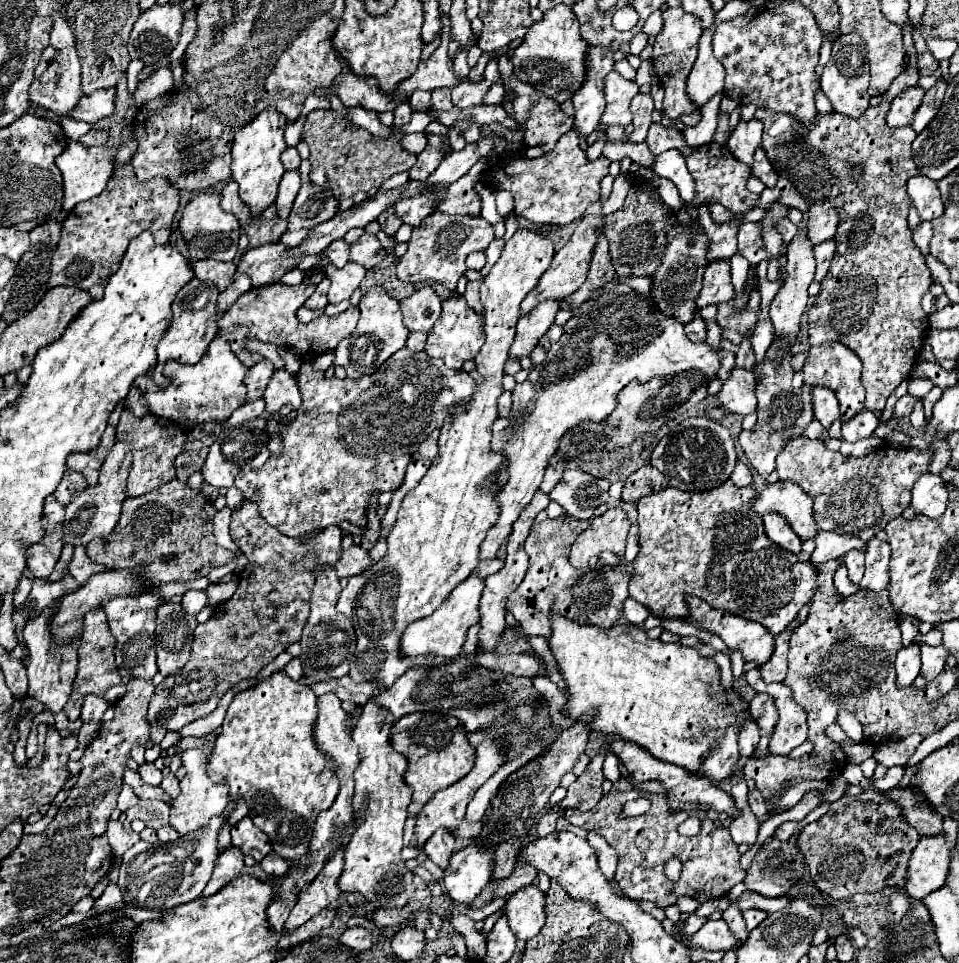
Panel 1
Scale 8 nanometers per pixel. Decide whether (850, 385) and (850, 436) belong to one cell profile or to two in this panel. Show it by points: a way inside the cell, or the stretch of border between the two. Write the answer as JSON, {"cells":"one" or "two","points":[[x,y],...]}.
{"cells":"two","points":[[843,422],[846,422],[847,420],[851,421],[855,416],[857,416],[857,414],[859,414],[859,412],[862,412],[864,409]]}

